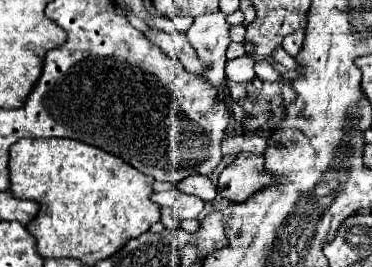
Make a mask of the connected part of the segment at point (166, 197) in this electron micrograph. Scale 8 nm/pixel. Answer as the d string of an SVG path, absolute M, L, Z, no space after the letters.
M177 187L163 193L153 193L151 199L161 207L171 207L177 219L197 219L203 211L203 201L199 197L181 193Z

